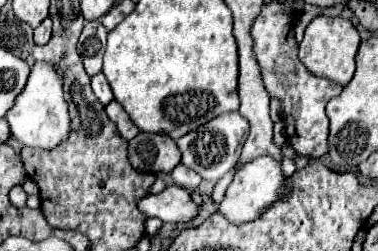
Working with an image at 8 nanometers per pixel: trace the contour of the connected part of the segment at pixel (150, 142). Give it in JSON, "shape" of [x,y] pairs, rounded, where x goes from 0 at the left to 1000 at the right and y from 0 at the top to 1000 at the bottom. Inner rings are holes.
{"shape":[[[368,530],[341,562],[341,641],[362,681],[452,689],[479,649],[479,610],[447,538]]]}

